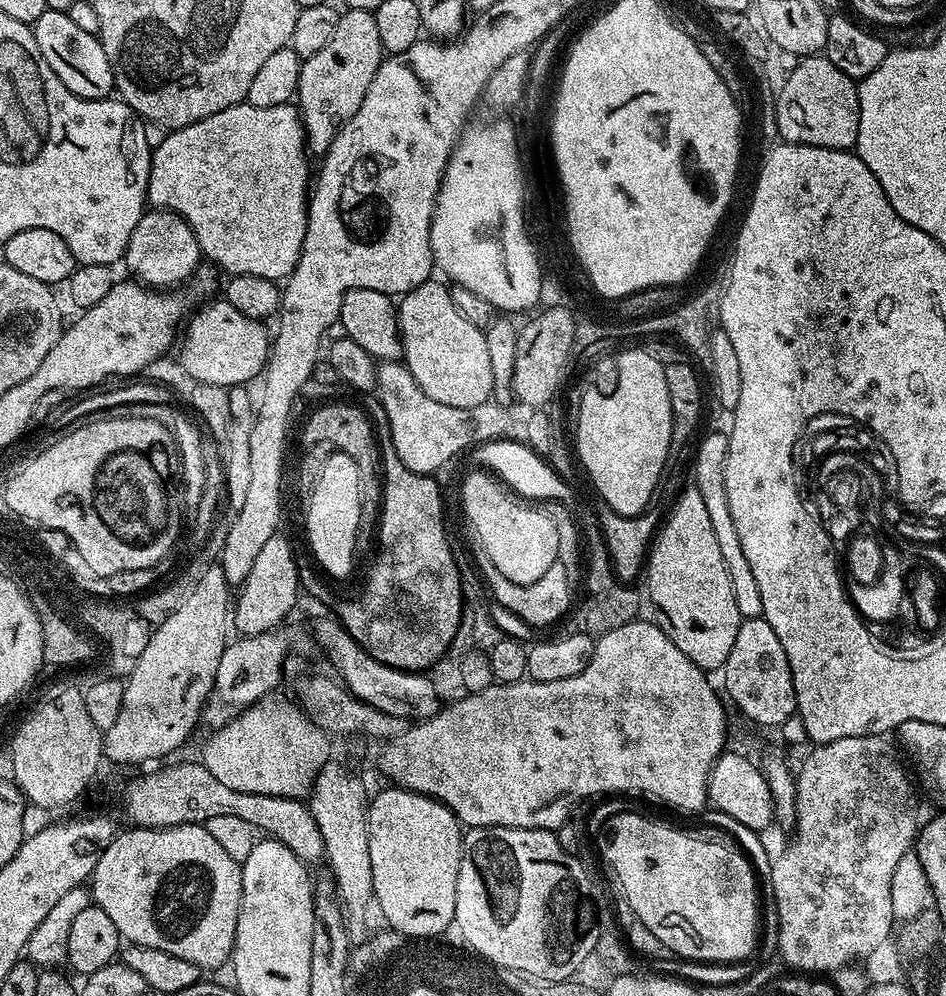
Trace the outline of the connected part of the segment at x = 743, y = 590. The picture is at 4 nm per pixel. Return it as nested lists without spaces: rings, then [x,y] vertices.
[[[712,432],[696,448],[696,480],[694,486],[702,494],[702,502],[710,514],[710,523],[714,525],[714,538],[718,538],[718,547],[726,562],[730,574],[730,586],[734,590],[734,602],[738,602],[741,617],[746,620],[758,620],[764,615],[762,593],[758,591],[758,582],[746,554],[742,554],[742,542],[738,542],[738,530],[734,530],[734,518],[730,518],[730,502],[726,502],[726,454],[728,453],[728,432]]]

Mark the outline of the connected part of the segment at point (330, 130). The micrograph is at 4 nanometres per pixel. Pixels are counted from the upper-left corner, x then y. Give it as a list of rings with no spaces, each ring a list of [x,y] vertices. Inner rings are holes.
[[[348,8],[341,15],[334,34],[330,34],[330,42],[318,50],[318,54],[307,57],[300,66],[300,81],[296,87],[300,117],[304,120],[304,139],[309,153],[313,157],[323,157],[328,151],[330,142],[338,134],[338,130],[351,116],[358,114],[358,106],[362,106],[362,98],[366,98],[366,90],[370,90],[370,82],[374,82],[374,74],[378,74],[378,66],[386,53],[378,36],[376,17],[366,10]]]

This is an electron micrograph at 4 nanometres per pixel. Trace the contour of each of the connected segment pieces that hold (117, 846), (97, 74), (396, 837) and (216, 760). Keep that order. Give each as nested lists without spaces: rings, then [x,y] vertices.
[[[183,824],[173,828],[137,828],[131,827],[128,831],[121,831],[112,837],[110,846],[98,858],[98,866],[94,866],[90,877],[90,896],[94,901],[95,907],[106,910],[110,922],[120,932],[121,937],[128,944],[137,944],[147,948],[157,948],[174,958],[180,958],[186,962],[193,963],[201,970],[207,968],[220,968],[229,963],[232,958],[232,947],[236,941],[236,927],[238,926],[238,910],[240,909],[240,887],[242,886],[242,874],[240,873],[240,864],[236,863],[221,846],[218,846],[214,838],[207,833],[204,824]]]
[[[47,10],[31,25],[31,29],[38,42],[38,50],[42,50],[42,58],[50,62],[50,70],[62,78],[70,91],[87,100],[102,100],[113,95],[116,75],[112,73],[110,58],[106,58],[99,36],[86,34],[86,30],[79,28],[66,12]]]
[[[387,786],[380,793],[371,797],[368,805],[368,838],[370,840],[370,870],[374,882],[374,904],[380,907],[389,929],[399,932],[404,938],[409,936],[440,936],[447,928],[453,927],[456,919],[456,891],[458,890],[458,866],[460,865],[460,845],[462,843],[462,828],[456,815],[446,805],[431,796],[422,796],[419,792],[410,792],[399,786]]]
[[[265,698],[250,706],[225,728],[217,728],[204,744],[202,763],[222,786],[246,794],[304,800],[316,775],[329,764],[329,737],[295,703]]]

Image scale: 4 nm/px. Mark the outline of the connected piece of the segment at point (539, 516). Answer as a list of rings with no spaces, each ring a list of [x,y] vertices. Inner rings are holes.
[[[484,470],[473,471],[465,478],[460,496],[464,499],[463,515],[472,523],[475,539],[482,542],[483,555],[488,556],[510,582],[529,584],[542,578],[560,556],[558,530],[553,517],[517,498],[495,475]]]

